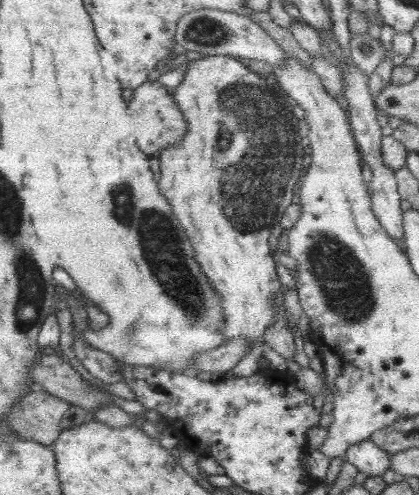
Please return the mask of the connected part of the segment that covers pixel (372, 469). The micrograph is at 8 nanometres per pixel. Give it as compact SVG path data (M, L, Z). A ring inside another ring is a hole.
M369 439L350 446L342 458L368 477L382 476L389 469L389 454Z

